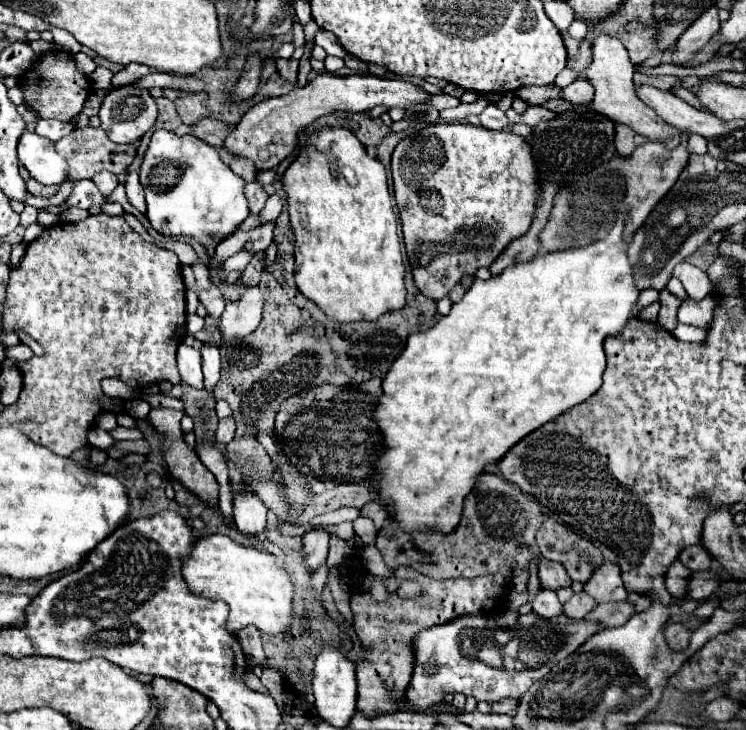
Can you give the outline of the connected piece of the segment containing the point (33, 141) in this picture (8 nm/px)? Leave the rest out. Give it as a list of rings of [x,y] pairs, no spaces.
[[[25,131],[17,145],[19,163],[43,185],[61,185],[67,177],[65,159],[53,149],[49,139]]]

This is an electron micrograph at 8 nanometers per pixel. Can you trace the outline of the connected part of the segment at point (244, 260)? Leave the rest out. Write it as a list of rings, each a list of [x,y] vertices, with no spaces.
[[[243,249],[243,251],[239,251],[237,255],[229,257],[229,259],[223,263],[223,265],[225,265],[225,275],[229,275],[231,271],[243,271],[243,269],[247,267],[247,263],[251,261],[251,257],[253,257],[253,253],[247,251],[247,249]]]

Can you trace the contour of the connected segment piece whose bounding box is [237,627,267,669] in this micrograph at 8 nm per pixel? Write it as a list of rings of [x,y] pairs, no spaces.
[[[247,627],[247,629],[239,631],[237,639],[239,639],[245,655],[249,655],[255,661],[255,665],[265,669],[267,667],[267,657],[265,657],[263,647],[261,647],[261,633],[255,627]]]

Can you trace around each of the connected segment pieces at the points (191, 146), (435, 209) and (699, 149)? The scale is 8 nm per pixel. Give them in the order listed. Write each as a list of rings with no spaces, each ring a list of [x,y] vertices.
[[[165,129],[155,131],[153,137],[151,137],[151,143],[149,143],[149,149],[145,153],[139,175],[141,175],[141,185],[145,187],[147,219],[149,219],[151,227],[165,237],[179,237],[179,235],[193,237],[193,239],[197,239],[199,243],[205,245],[209,255],[213,255],[215,247],[217,247],[217,241],[211,235],[213,233],[229,235],[249,215],[247,199],[243,195],[245,181],[241,177],[237,177],[229,169],[229,165],[225,165],[221,161],[215,147],[203,143],[201,139],[195,139],[193,135],[179,137],[171,131],[165,131]]]
[[[429,125],[423,131],[405,137],[399,141],[399,145],[393,151],[391,159],[391,173],[393,173],[393,187],[395,187],[395,201],[399,207],[401,223],[403,223],[403,241],[409,257],[409,265],[413,269],[413,281],[417,289],[433,301],[439,301],[449,295],[451,287],[461,281],[465,275],[475,275],[479,267],[489,267],[495,257],[515,239],[521,237],[529,227],[535,217],[535,205],[541,201],[539,197],[539,183],[537,183],[537,169],[535,169],[535,159],[531,157],[531,147],[525,143],[523,137],[513,135],[509,131],[491,131],[485,127],[473,127],[473,125]]]
[[[690,134],[689,139],[688,139],[688,151],[692,154],[705,154],[707,153],[707,140],[698,135],[698,134]]]

